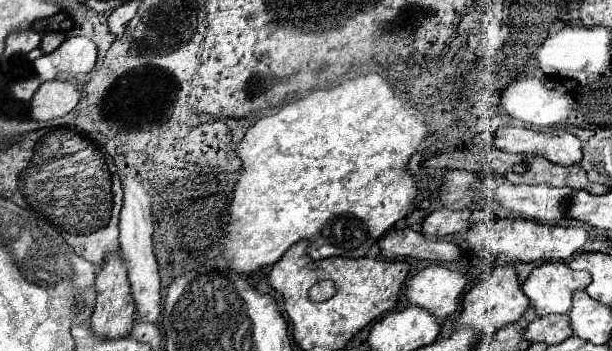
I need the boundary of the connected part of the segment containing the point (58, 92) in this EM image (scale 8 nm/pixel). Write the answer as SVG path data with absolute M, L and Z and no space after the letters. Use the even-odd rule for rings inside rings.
M49 80L39 86L29 102L33 120L53 120L69 114L79 102L77 88L67 80Z

